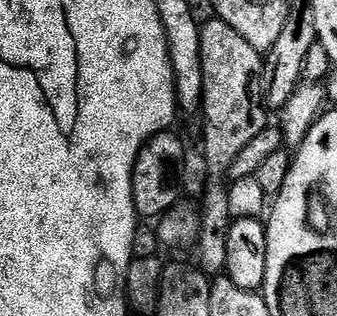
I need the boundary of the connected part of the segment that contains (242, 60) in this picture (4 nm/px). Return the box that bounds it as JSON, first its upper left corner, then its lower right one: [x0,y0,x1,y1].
[198,19,266,261]

